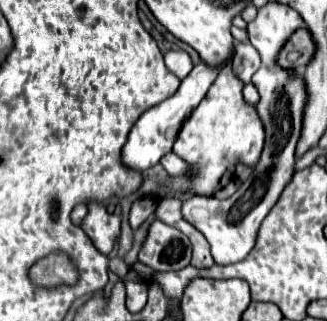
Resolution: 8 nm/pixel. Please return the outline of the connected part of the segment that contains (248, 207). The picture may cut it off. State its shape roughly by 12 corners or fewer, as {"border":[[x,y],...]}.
{"border":[[253,75],[267,129],[253,175],[229,199],[191,197],[183,217],[217,265],[239,263],[291,179],[303,79]]}

